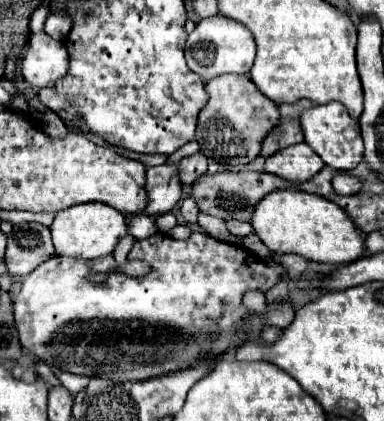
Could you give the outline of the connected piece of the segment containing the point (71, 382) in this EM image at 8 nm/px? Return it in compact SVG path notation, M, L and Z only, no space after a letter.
M56 370L56 376L58 376L60 384L66 386L72 394L80 392L88 384L88 380L90 380L86 376L76 376L76 374L70 374L70 372L64 372L64 370Z

